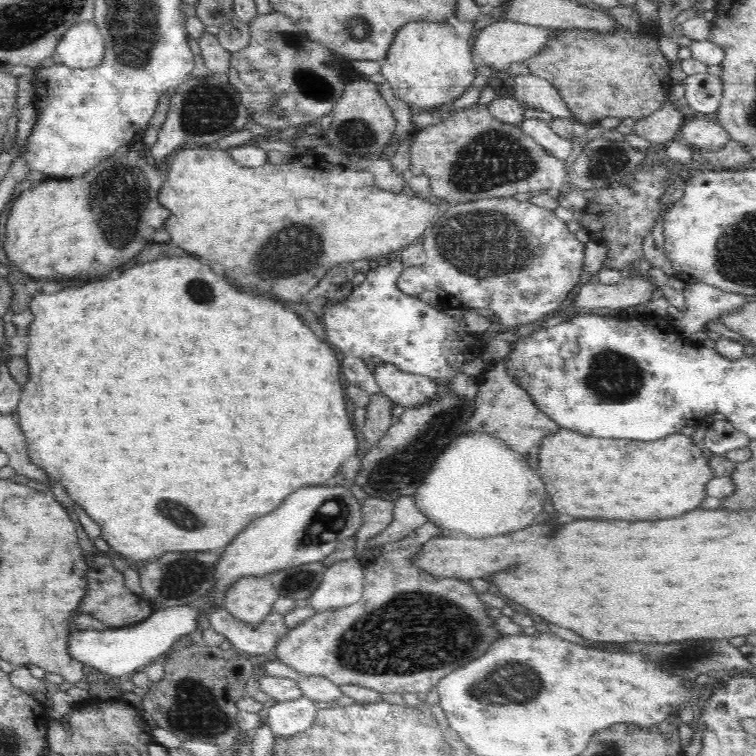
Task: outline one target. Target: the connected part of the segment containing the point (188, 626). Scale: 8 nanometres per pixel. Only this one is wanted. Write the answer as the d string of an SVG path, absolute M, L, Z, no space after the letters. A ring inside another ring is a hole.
M209 603L202 605L199 609L193 609L190 604L168 606L166 609L153 610L146 620L124 628L108 628L105 631L73 629L68 635L67 653L74 660L97 668L99 672L114 678L129 672L134 673L143 665L164 658L166 653L179 646L186 635L197 630L196 623L200 612L204 614L207 608L212 606L213 604Z

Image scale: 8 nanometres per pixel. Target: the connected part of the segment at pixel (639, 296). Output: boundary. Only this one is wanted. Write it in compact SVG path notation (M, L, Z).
M649 276L623 278L621 282L614 285L588 282L579 286L574 306L582 311L598 310L600 314L611 313L650 301L655 290L656 284Z

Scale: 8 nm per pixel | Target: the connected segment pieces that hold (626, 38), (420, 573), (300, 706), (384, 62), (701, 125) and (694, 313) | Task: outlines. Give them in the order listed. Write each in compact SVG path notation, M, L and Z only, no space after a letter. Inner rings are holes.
M642 24L639 36L634 36L628 28L612 31L560 30L549 36L537 54L525 62L530 73L552 83L578 123L588 126L594 121L612 117L637 120L658 112L668 102L671 85L668 74L672 62L661 52L660 42L661 37L656 33L655 25L651 24Z
M427 520L426 524L408 534L407 538L384 544L380 556L372 557L363 568L361 600L344 608L314 613L298 626L289 629L277 640L271 653L272 658L284 662L303 676L326 677L339 686L359 684L381 693L419 693L432 690L448 673L482 656L493 642L503 636L495 629L497 614L478 599L478 594L469 585L470 579L436 578L413 565L413 558L428 540L447 537L449 534Z
M305 696L291 701L275 701L265 707L263 722L269 724L274 737L288 738L307 731L317 713L316 701Z
M422 20L410 22L398 29L386 58L379 60L380 72L392 87L398 100L408 103L415 111L431 112L438 110L442 104L452 103L454 99L462 96L469 86L472 86L476 76L476 67L472 61L472 46L468 44L466 36L460 37L456 31L455 27L447 22L436 23Z
M713 116L704 120L687 118L681 126L677 139L690 147L698 146L704 151L705 149L719 149L729 141L729 136Z
M708 284L686 285L683 291L686 310L682 311L682 332L688 337L692 332L706 329L709 321L717 322L721 314L728 314L748 304L746 296L725 292Z

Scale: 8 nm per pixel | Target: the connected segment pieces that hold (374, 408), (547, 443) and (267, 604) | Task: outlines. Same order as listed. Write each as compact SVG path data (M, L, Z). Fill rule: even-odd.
M373 395L366 406L365 423L361 427L362 436L370 446L375 445L395 423L392 404L385 395Z
M562 428L540 442L536 470L560 514L606 520L660 520L680 516L706 498L705 484L715 476L709 467L708 455L703 445L694 445L688 435L678 432L655 441L620 442L614 438L588 438Z
M262 576L236 579L224 593L220 608L226 609L238 620L253 624L273 612L273 604L279 597L272 582Z

